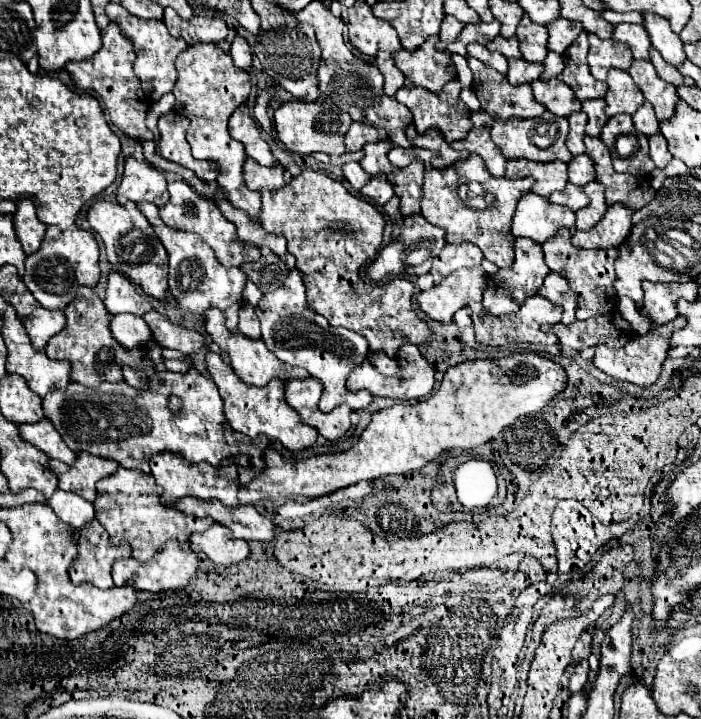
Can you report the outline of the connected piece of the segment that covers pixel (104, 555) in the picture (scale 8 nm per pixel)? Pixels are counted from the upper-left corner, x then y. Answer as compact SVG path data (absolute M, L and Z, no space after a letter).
M94 518L80 528L78 538L78 558L70 566L70 576L74 582L92 582L98 588L110 588L112 582L112 564L116 558L130 556L130 544L120 542L112 544L102 524Z

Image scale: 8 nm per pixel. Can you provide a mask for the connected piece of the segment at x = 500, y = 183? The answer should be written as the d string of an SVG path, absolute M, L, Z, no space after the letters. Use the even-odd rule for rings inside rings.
M472 154L468 160L448 168L448 172L446 170L434 170L434 168L426 170L422 216L428 222L434 222L434 226L442 226L446 230L446 242L456 244L456 242L470 240L482 250L486 260L494 262L498 268L510 268L514 262L514 236L510 232L514 210L516 210L518 200L526 192L530 192L532 186L534 186L534 178L522 178L522 180L494 178L486 170L482 158L478 158L478 154ZM468 182L482 184L486 198L484 196L478 196L478 198L484 200L484 208L476 208L472 204L472 200L474 200L472 196L464 198L460 194L462 188L468 188ZM486 200L490 200L490 202L494 200L496 204L488 204Z

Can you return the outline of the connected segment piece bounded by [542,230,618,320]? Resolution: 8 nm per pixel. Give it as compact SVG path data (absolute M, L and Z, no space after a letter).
M562 230L558 238L552 238L550 242L542 244L546 264L552 272L564 272L568 278L572 290L578 294L578 310L576 318L586 320L598 314L606 314L606 310L614 308L618 302L618 296L614 294L614 260L618 258L618 248L600 248L600 250L574 250L570 244L570 232Z

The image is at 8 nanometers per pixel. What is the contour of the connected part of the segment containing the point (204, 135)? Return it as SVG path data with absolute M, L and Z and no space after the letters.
M192 44L188 46L184 52L178 54L176 58L176 70L178 70L178 80L174 86L174 96L176 96L176 108L182 108L182 112L188 116L190 120L190 128L186 132L186 140L190 144L192 156L194 158L206 158L206 160L214 160L220 164L220 176L218 176L218 186L226 192L226 198L240 210L248 212L250 218L258 218L260 212L260 192L252 192L248 190L248 186L244 184L244 162L246 162L246 152L244 146L236 140L230 138L228 134L228 118L234 112L234 108L242 106L248 100L250 94L250 74L246 70L238 70L230 58L230 54L226 54L218 44Z

